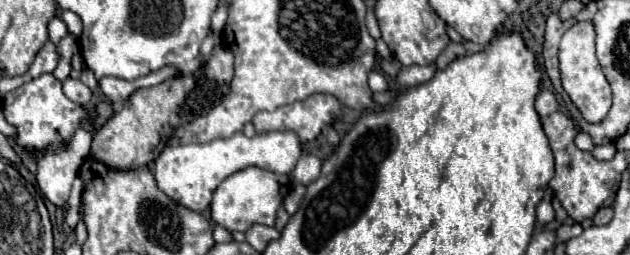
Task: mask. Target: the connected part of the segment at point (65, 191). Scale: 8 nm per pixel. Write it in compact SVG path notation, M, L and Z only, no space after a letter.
M79 128L69 142L69 148L57 152L57 148L49 148L43 152L37 162L37 184L49 202L55 206L67 206L69 190L77 170L85 162L91 148L91 134L85 128Z

